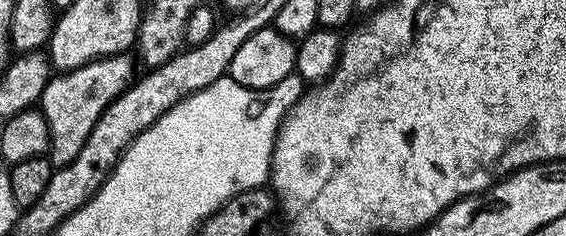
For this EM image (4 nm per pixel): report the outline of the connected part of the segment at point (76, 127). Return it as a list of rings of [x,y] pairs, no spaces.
[[[126,53],[107,55],[104,59],[93,59],[83,67],[55,74],[48,79],[40,100],[40,110],[48,123],[51,167],[57,169],[76,161],[76,153],[84,149],[84,141],[92,133],[104,109],[108,109],[110,102],[130,85],[135,63],[130,57]]]

